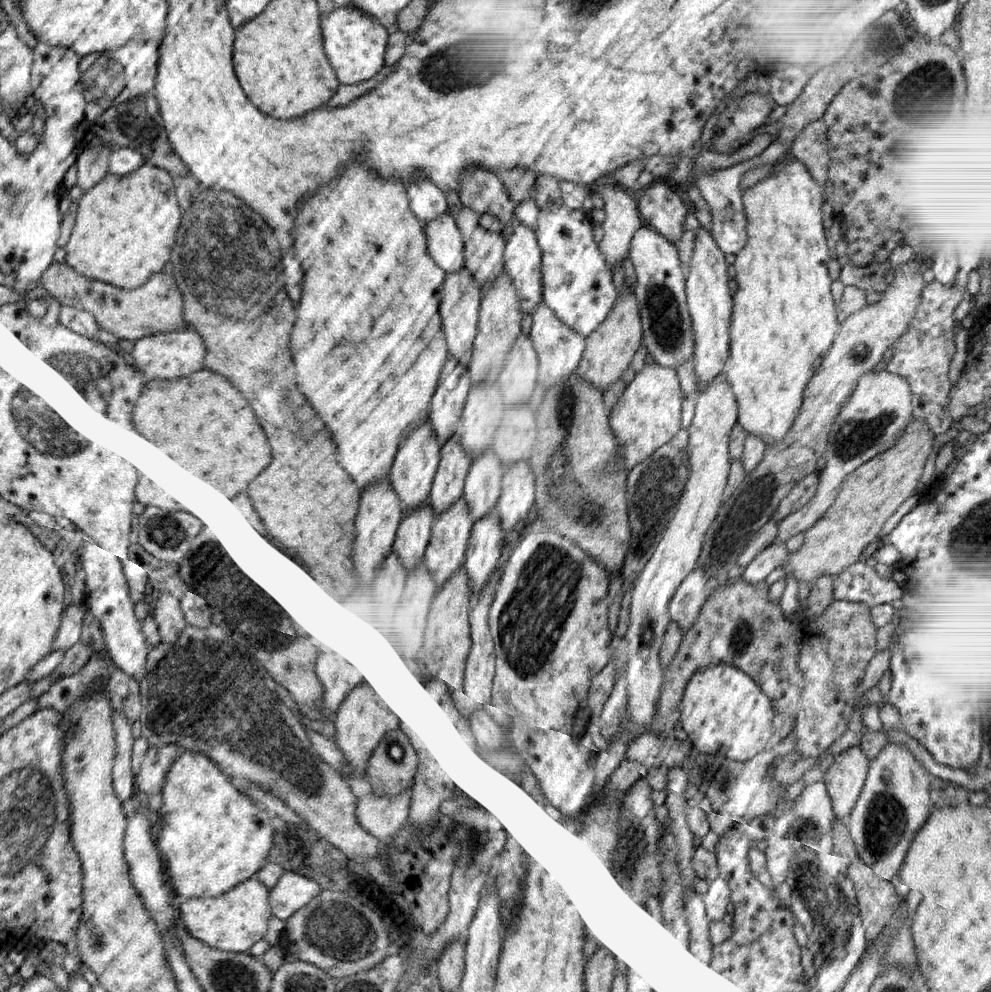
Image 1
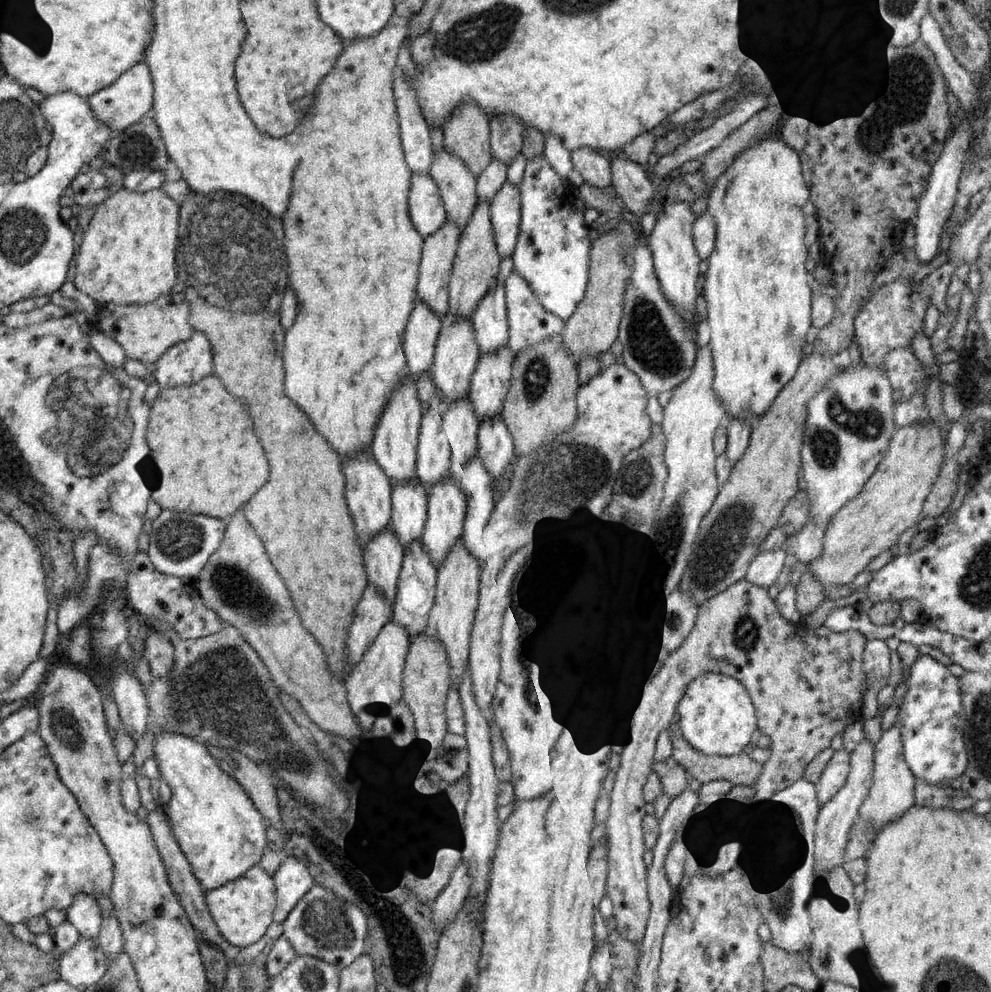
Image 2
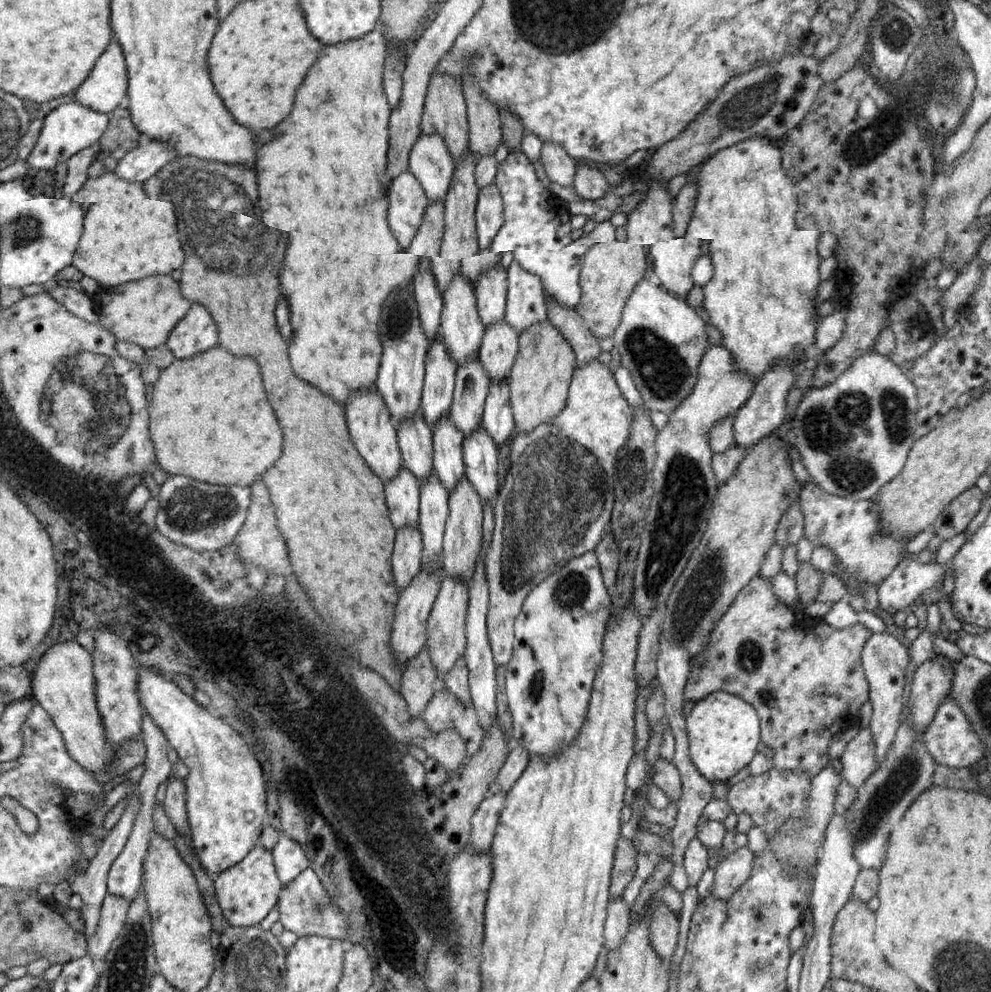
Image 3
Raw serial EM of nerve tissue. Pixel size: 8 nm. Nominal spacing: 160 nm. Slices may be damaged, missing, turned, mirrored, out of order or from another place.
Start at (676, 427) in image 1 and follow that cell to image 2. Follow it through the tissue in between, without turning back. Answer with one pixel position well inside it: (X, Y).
(567, 485)

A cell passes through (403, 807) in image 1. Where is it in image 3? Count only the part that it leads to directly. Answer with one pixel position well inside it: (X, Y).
(444, 710)

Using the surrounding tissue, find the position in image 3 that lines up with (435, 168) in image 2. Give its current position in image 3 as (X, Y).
(423, 183)

